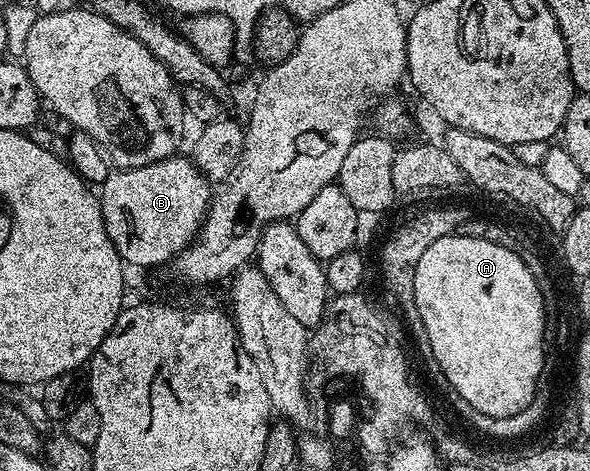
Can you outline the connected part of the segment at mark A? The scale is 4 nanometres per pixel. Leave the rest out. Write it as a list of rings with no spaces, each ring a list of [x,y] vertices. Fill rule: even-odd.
[[[457,232],[448,237],[436,240],[432,248],[424,252],[420,264],[416,267],[415,276],[415,306],[419,310],[420,319],[427,330],[428,344],[431,346],[431,359],[438,365],[440,373],[446,377],[445,385],[454,389],[460,396],[466,398],[468,404],[474,406],[477,412],[495,416],[518,413],[523,406],[528,405],[537,390],[538,380],[541,378],[541,365],[546,360],[547,340],[545,338],[546,302],[543,298],[544,290],[539,279],[528,272],[524,260],[520,260],[517,249],[509,250],[500,244],[489,243],[483,238],[471,238],[469,233]]]

